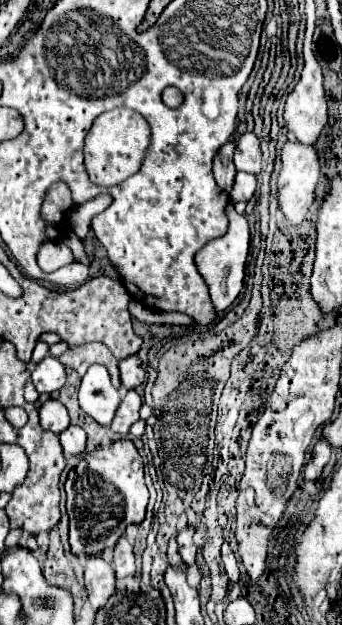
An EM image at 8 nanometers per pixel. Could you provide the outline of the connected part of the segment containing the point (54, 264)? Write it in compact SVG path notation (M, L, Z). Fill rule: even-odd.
M44 241L36 253L36 263L42 271L56 271L74 260L72 251L62 241Z

